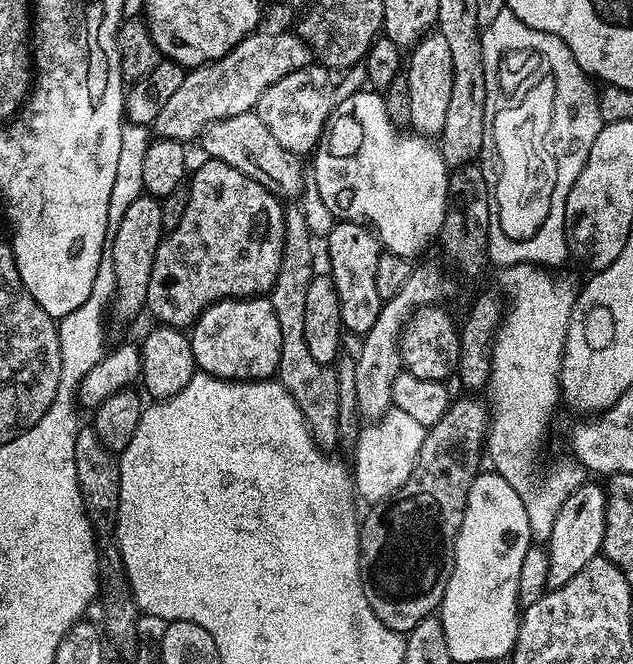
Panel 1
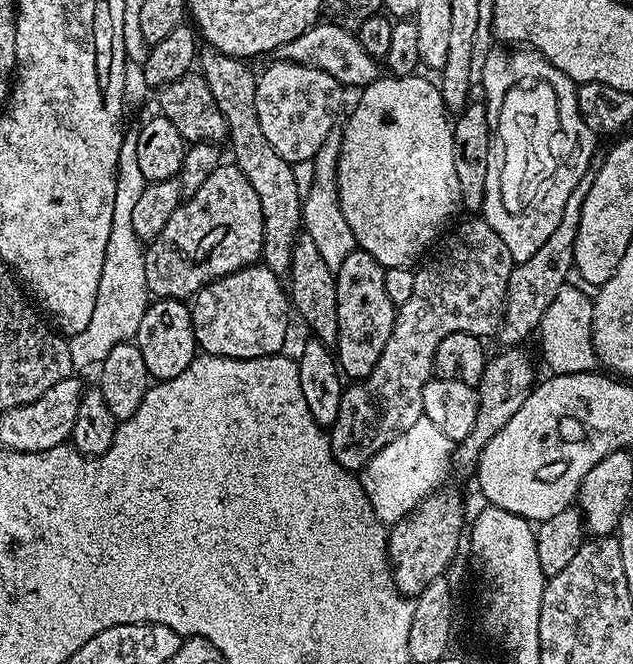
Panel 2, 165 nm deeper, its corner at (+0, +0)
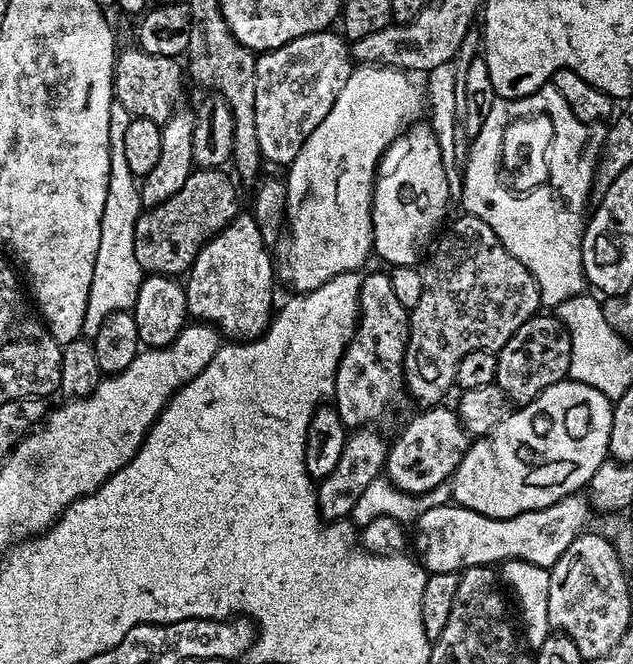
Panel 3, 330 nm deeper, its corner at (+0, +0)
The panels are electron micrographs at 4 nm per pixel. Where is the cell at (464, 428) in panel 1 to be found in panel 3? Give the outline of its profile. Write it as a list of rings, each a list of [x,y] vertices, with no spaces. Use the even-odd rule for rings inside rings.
[[[555,314],[530,317],[514,334],[510,342],[496,352],[496,384],[506,393],[513,405],[523,406],[538,398],[542,390],[565,379],[570,366],[571,340],[566,326]]]

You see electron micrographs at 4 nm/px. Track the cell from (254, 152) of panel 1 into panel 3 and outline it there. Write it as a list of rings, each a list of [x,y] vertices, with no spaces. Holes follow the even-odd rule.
[[[131,46],[119,53],[112,75],[112,91],[115,103],[121,104],[133,117],[141,116],[163,126],[181,103],[186,72],[175,56],[146,54],[138,46]],[[180,100],[180,101],[179,101]]]

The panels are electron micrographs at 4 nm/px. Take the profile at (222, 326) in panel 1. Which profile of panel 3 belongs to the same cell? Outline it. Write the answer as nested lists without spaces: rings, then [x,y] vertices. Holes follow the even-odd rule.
[[[237,214],[214,239],[205,242],[204,249],[194,258],[186,273],[189,281],[184,284],[184,293],[189,317],[196,322],[211,324],[232,342],[263,336],[274,315],[274,256],[270,253],[254,216]]]

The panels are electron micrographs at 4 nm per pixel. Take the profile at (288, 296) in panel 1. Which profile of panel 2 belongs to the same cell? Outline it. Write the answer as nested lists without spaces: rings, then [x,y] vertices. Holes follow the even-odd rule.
[[[204,46],[198,52],[199,75],[204,77],[206,86],[210,86],[210,94],[214,94],[214,102],[218,102],[222,118],[226,118],[226,144],[232,147],[231,163],[246,174],[246,182],[254,186],[254,194],[258,194],[258,202],[262,202],[262,263],[270,271],[284,274],[291,266],[291,252],[302,228],[302,184],[296,181],[297,169],[274,151],[274,146],[266,142],[266,134],[262,134],[262,126],[258,126],[258,76],[244,64],[247,63],[243,59],[227,56],[217,48]]]

